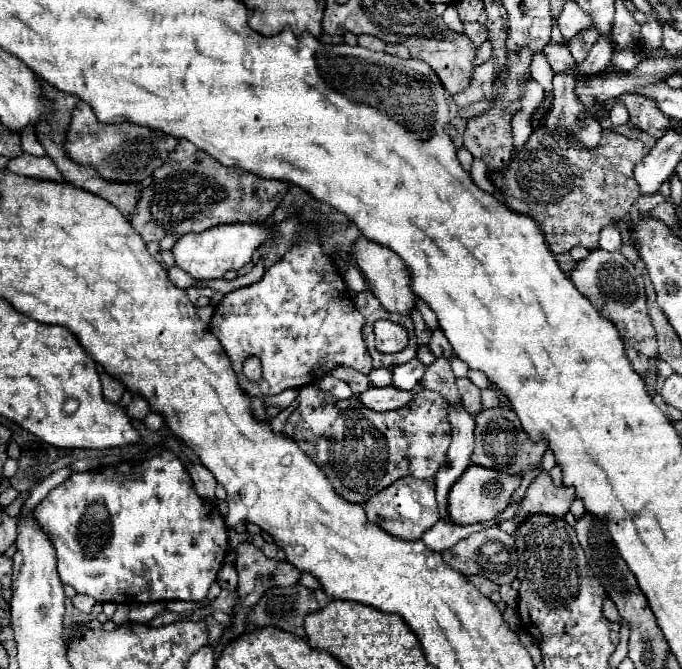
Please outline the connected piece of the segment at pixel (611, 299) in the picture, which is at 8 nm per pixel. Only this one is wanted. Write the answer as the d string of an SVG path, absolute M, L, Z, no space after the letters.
M595 249L589 253L587 259L575 265L571 273L571 281L579 289L579 293L583 293L603 317L613 321L613 325L621 335L625 353L633 369L645 379L649 361L657 355L657 341L655 341L653 325L647 315L647 295L639 269L631 261L627 261L621 251L609 253L603 249Z

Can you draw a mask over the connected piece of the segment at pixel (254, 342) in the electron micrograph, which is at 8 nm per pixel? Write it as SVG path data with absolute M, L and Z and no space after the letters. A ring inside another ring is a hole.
M301 221L297 227L297 243L285 253L285 257L271 265L257 283L227 293L217 303L209 329L227 353L231 367L239 379L239 387L249 397L261 397L281 393L283 389L299 389L303 385L313 385L337 365L349 365L367 375L373 367L367 347L361 339L363 325L365 317L355 309L349 289L335 267L335 261L323 251L317 225L313 221ZM251 355L259 357L263 365L263 377L259 383L247 381L241 371L243 361Z

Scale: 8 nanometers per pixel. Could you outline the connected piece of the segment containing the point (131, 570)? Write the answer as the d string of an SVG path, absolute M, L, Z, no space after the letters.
M163 451L143 461L139 471L131 467L127 473L119 473L113 467L105 467L71 473L67 481L49 491L33 509L33 515L51 533L61 581L99 603L145 605L155 601L205 601L211 583L217 579L221 561L229 553L225 519L211 501L197 495L189 471L173 451Z

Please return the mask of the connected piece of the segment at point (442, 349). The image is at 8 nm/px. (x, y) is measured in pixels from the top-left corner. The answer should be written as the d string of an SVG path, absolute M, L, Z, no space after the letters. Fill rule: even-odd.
M441 327L433 331L433 337L431 337L431 341L429 341L429 349L435 353L435 357L441 357L441 355L451 353L451 345L449 345L445 333L441 331Z

